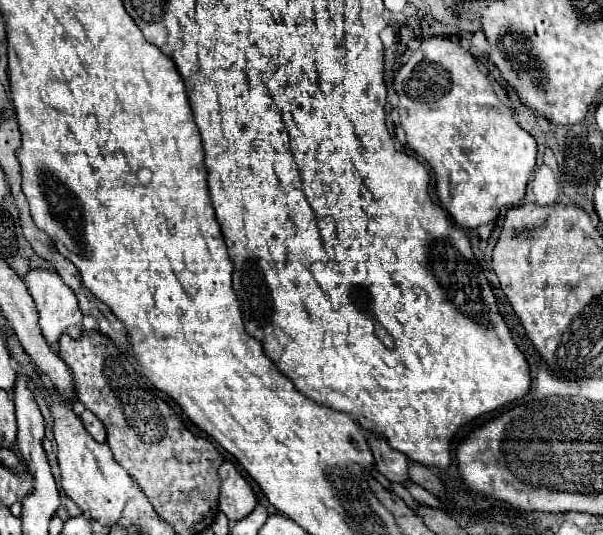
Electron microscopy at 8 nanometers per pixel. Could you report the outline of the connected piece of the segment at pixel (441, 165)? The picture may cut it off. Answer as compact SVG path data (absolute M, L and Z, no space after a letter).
M439 37L425 39L421 43L421 47L409 57L409 61L397 71L397 75L395 75L395 91L397 91L397 97L399 97L399 107L397 109L399 109L399 115L401 115L401 127L405 129L405 135L407 135L407 145L431 165L431 169L435 173L437 197L443 203L443 207L453 215L457 225L461 225L465 229L477 229L481 225L489 225L489 223L493 223L499 217L499 211L503 207L515 207L515 205L521 203L521 199L525 197L525 187L527 187L529 175L535 169L537 143L535 143L535 139L525 129L519 127L519 123L513 119L513 111L505 109L505 105L497 99L489 77L479 69L477 59L469 51L465 51L461 45L457 45L457 43L449 41L449 39L439 39Z

